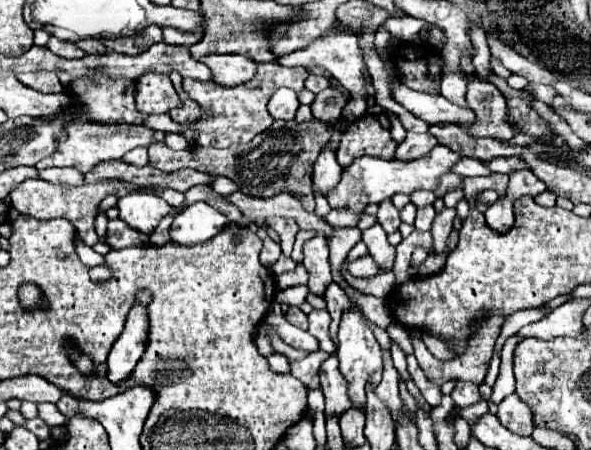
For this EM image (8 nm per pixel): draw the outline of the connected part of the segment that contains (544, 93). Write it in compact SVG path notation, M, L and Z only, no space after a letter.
M528 85L532 95L544 103L552 103L552 99L558 95L552 85Z

